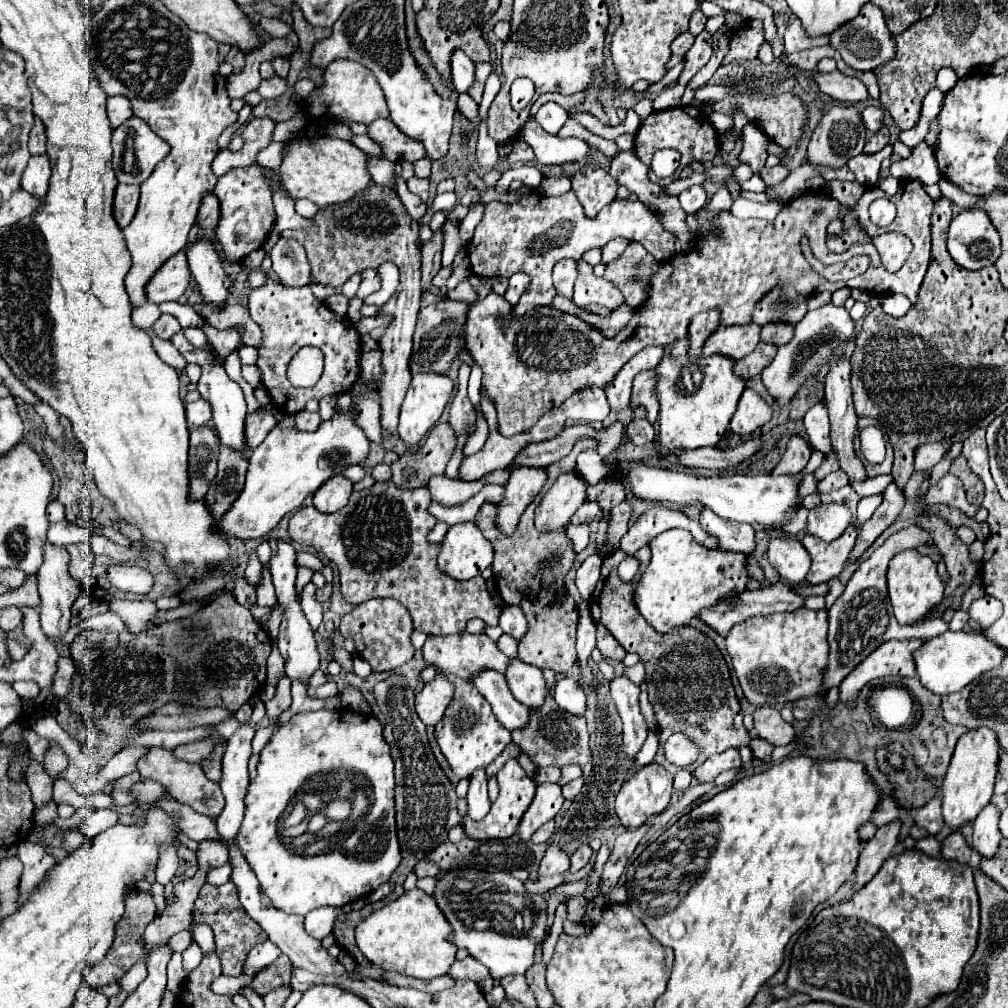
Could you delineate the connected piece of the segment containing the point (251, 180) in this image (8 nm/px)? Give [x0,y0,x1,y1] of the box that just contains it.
[214,164,276,262]

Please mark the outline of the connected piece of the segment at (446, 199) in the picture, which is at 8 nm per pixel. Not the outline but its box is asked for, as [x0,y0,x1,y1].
[421,192,457,225]

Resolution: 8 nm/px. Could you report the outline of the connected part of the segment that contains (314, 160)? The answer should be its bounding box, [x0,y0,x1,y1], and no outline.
[278,136,372,208]

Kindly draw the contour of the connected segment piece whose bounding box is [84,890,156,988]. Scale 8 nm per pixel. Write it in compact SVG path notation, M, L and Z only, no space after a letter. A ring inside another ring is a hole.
M132 890L130 896L126 898L126 912L116 926L116 938L114 938L114 944L112 944L110 952L106 954L106 958L100 964L96 964L96 966L92 966L84 972L84 982L92 988L102 988L104 984L118 982L136 962L144 960L144 940L142 940L142 936L144 936L144 928L154 918L156 918L156 906L152 902L152 896L148 892Z

